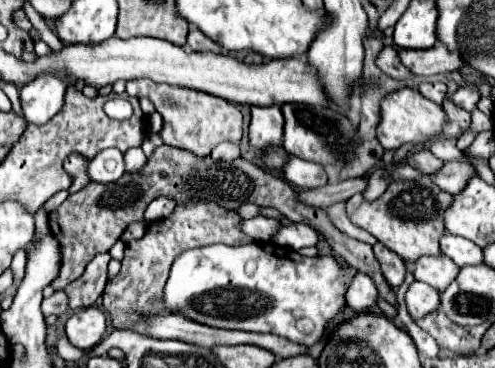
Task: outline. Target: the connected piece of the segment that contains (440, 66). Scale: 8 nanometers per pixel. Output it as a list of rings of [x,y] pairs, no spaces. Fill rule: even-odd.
[[[442,42],[426,50],[400,50],[400,60],[406,68],[410,68],[410,72],[422,76],[446,74],[452,70],[460,70],[466,64],[458,52],[448,50]]]

